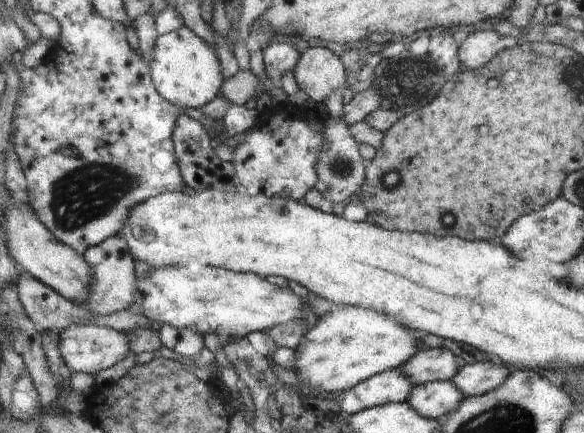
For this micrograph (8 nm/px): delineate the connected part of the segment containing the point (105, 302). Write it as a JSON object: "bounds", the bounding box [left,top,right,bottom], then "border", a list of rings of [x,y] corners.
{"bounds":[81,235,144,314],"border":[[[123,235],[105,240],[103,244],[89,248],[86,254],[88,262],[94,269],[94,285],[92,286],[92,299],[87,304],[81,304],[89,311],[98,314],[112,314],[115,312],[133,310],[144,301],[143,294],[139,291],[140,263],[133,255],[127,238]]]}

